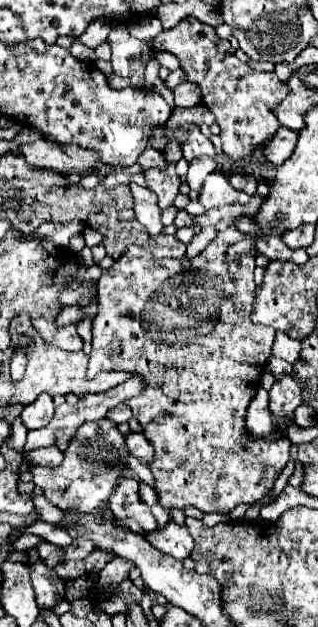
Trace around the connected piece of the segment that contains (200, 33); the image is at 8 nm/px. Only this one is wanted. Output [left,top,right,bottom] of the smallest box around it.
[155,18,289,162]

